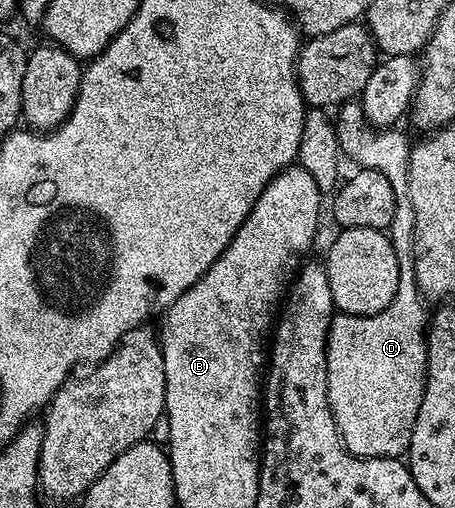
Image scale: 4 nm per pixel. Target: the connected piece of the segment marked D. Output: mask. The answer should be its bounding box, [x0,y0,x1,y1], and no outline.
[327,102,429,457]

